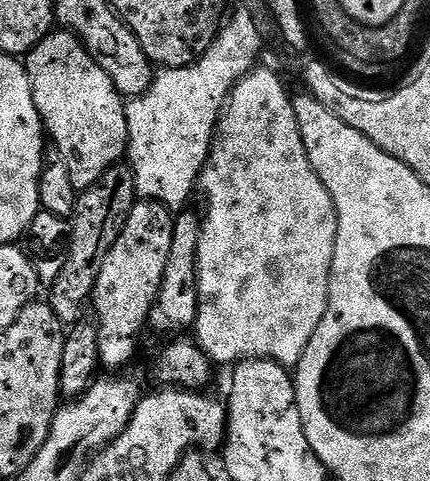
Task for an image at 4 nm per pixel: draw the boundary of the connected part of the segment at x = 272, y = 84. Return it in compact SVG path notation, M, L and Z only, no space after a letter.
M263 66L255 67L253 72L238 81L234 91L231 92L229 100L226 101L225 108L222 109L222 114L218 118L218 125L214 127L214 141L210 147L210 153L206 159L206 165L202 167L202 173L198 175L197 191L202 192L202 200L206 203L206 213L201 213L202 221L202 237L200 238L200 246L196 250L196 286L198 287L198 313L196 314L196 322L192 329L193 339L204 350L204 354L215 365L227 364L233 366L240 360L274 360L277 364L287 366L297 365L298 359L304 354L304 350L308 346L308 342L312 338L312 334L316 334L316 326L320 326L320 322L324 318L324 310L328 306L328 294L330 293L330 271L332 270L332 258L334 257L334 247L336 246L336 230L338 229L338 215L334 209L332 198L328 194L328 190L324 186L324 182L320 182L320 178L316 174L316 170L312 170L312 162L308 162L308 154L304 150L304 138L300 138L300 126L296 122L296 110L294 109L294 101L291 93L286 93L286 88L282 85L282 80L270 68L262 68Z

